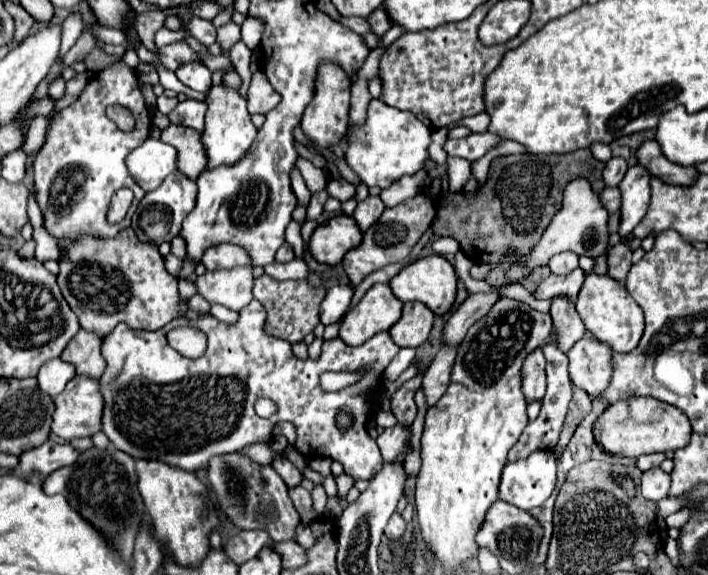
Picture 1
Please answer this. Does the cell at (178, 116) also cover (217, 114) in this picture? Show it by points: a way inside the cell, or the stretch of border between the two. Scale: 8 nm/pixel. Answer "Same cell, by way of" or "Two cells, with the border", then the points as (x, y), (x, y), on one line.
Two cells, with the border (201, 133), (203, 133), (204, 130), (205, 116), (207, 115), (208, 110), (208, 106), (205, 101)

